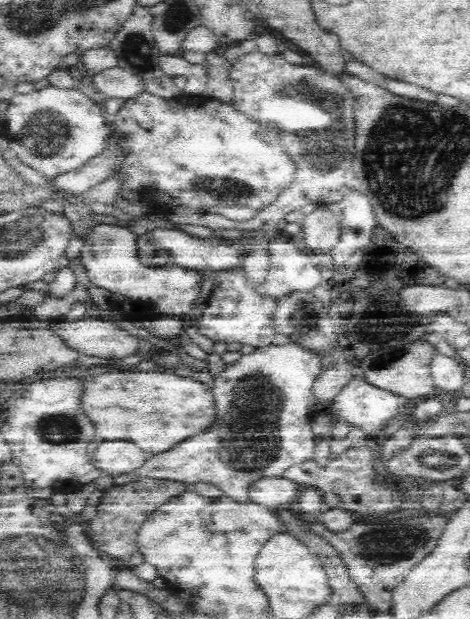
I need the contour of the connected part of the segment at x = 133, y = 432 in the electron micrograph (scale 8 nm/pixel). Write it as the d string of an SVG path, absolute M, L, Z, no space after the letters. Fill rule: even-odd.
M113 372L77 378L81 395L79 407L104 441L133 443L148 454L160 454L198 432L208 430L215 419L213 394L209 387L184 372Z

